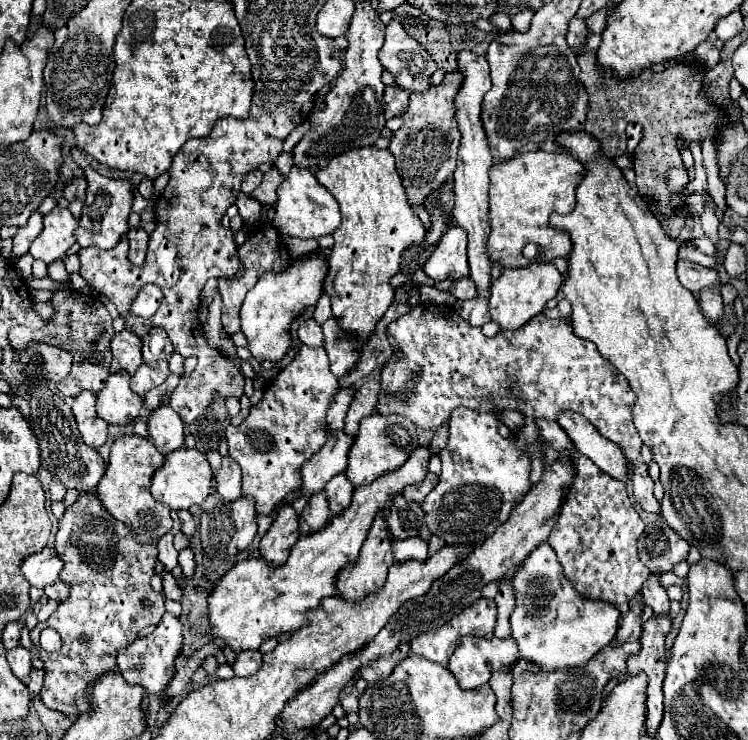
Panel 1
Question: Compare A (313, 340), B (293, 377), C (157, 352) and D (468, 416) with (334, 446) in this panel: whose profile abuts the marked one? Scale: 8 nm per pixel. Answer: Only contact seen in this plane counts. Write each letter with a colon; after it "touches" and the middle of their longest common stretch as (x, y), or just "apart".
A: apart
B: touches (309, 460)
C: apart
D: apart

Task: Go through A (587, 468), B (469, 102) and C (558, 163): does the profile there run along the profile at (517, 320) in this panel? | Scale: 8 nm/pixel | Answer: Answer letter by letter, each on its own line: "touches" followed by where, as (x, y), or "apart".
A: apart
B: touches (488, 302)
C: touches (516, 267)

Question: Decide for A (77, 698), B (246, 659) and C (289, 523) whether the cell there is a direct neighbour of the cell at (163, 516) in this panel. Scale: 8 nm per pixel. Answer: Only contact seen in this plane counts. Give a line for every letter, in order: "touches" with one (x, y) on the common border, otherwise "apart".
A: touches (121, 520)
B: apart
C: apart

